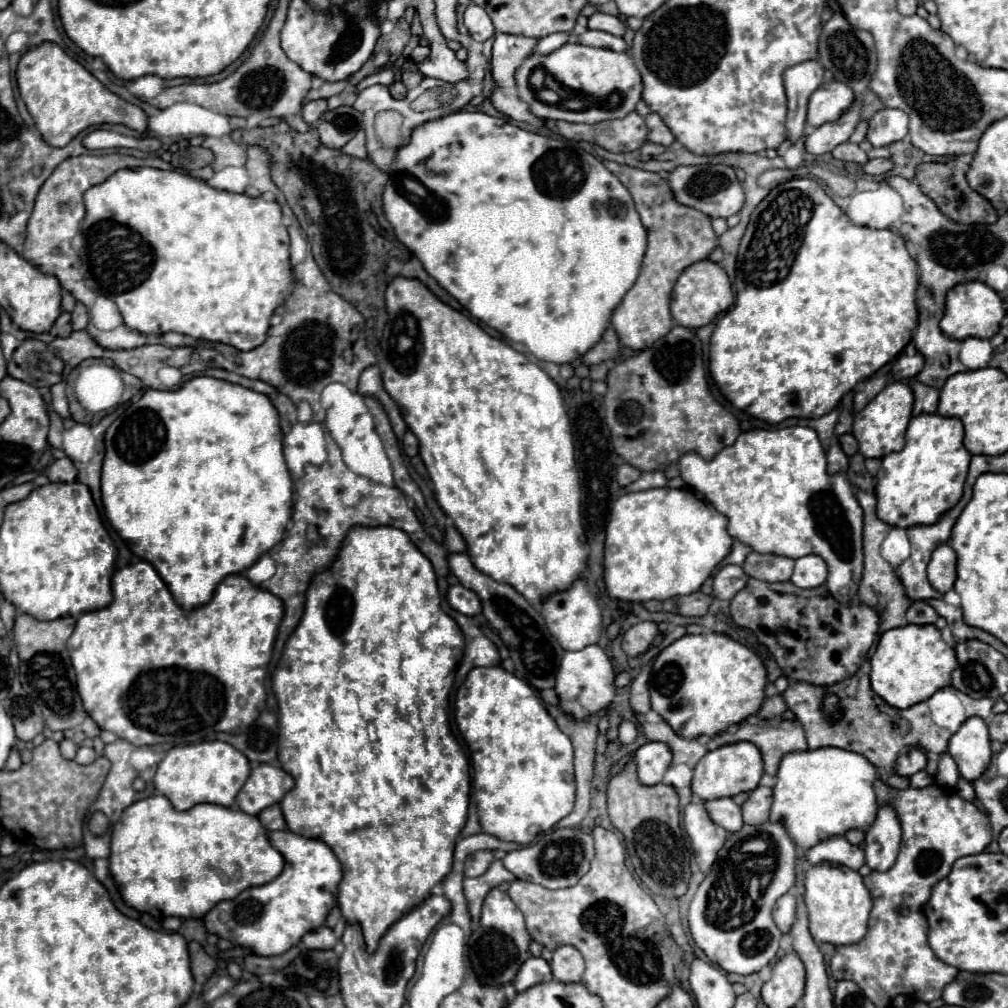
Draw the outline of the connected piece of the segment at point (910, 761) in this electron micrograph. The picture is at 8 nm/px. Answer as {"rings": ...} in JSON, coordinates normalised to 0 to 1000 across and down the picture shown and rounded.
{"rings":[[[904,743],[902,747],[896,747],[896,749],[890,753],[888,767],[894,769],[894,771],[904,771],[904,769],[908,769],[910,765],[918,763],[918,757],[920,757],[920,749],[918,749],[914,743]]]}

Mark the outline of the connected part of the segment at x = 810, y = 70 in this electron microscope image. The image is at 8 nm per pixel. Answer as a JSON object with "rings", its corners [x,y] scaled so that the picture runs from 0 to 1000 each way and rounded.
{"rings":[[[797,61],[791,63],[777,72],[783,112],[781,112],[781,136],[785,142],[791,142],[797,136],[799,116],[801,116],[801,100],[809,88],[816,82],[816,64],[813,61]]]}

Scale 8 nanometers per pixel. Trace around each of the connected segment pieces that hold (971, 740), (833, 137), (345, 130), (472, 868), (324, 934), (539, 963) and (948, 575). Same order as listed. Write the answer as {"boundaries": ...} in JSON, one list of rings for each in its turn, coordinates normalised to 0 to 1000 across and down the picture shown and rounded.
{"boundaries":[[[[963,711],[941,733],[939,747],[947,753],[951,769],[961,777],[969,775],[983,757],[983,735],[979,719],[973,711]]],[[[844,106],[844,110],[840,110],[840,114],[834,114],[828,122],[818,122],[816,126],[811,126],[807,132],[801,134],[799,138],[799,148],[807,154],[818,154],[824,152],[830,144],[838,142],[846,128],[852,122],[852,112],[854,106]]],[[[338,104],[320,114],[320,118],[314,122],[314,132],[322,146],[338,148],[352,136],[358,126],[358,112],[346,104]]],[[[471,844],[461,852],[461,870],[475,870],[489,854],[487,844]]],[[[318,918],[301,928],[301,938],[305,941],[330,941],[332,936],[334,936],[334,930],[332,930],[330,922],[324,918]]],[[[525,949],[517,961],[513,963],[509,977],[513,983],[521,983],[523,979],[531,977],[531,975],[539,975],[543,971],[549,971],[547,967],[547,959],[539,949]]],[[[936,539],[926,547],[924,557],[920,561],[920,572],[922,578],[932,588],[939,588],[941,584],[945,584],[945,578],[949,574],[947,561],[949,561],[949,551],[941,539]]]]}

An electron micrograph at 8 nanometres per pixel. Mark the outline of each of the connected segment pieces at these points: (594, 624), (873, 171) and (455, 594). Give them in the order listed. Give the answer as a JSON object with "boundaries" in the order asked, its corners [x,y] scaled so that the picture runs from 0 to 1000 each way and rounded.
{"boundaries":[[[[578,574],[570,576],[570,580],[566,584],[547,590],[537,600],[537,608],[539,608],[539,614],[543,614],[543,622],[547,622],[547,630],[551,630],[551,634],[555,634],[555,638],[561,646],[574,646],[574,644],[594,636],[596,604],[592,600],[592,596],[588,594],[588,590],[582,586]]],[[[864,158],[856,164],[856,170],[866,176],[876,176],[882,168],[886,168],[886,162],[882,158]]],[[[449,580],[443,586],[443,596],[445,596],[445,600],[451,606],[455,606],[459,610],[473,610],[473,608],[477,608],[475,592],[469,586],[463,586],[459,580]]]]}

